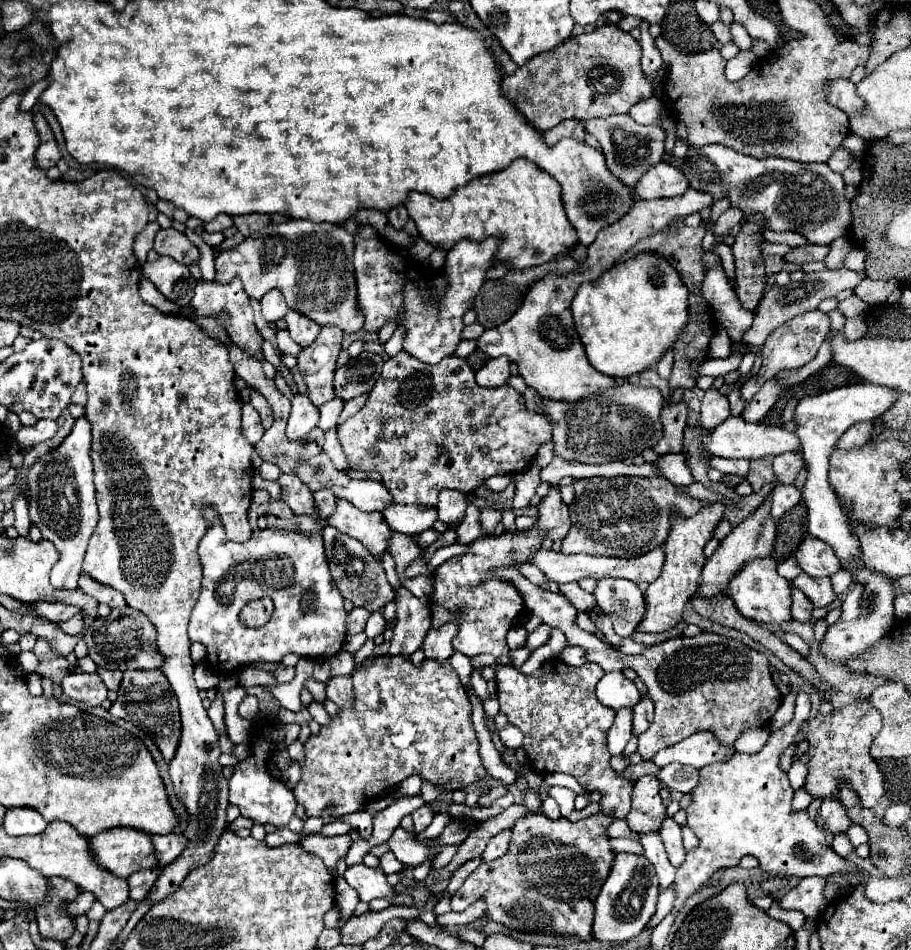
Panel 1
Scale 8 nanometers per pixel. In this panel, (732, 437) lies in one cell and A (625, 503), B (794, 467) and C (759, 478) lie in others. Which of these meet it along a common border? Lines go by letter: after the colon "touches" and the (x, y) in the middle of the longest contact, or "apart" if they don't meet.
A: apart
B: touches (786, 452)
C: touches (761, 457)

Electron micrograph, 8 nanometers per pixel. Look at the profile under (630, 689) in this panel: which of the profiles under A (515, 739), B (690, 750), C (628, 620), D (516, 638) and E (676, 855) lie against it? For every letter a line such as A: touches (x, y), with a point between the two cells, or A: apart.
A: apart
B: apart
C: apart
D: apart
E: apart

